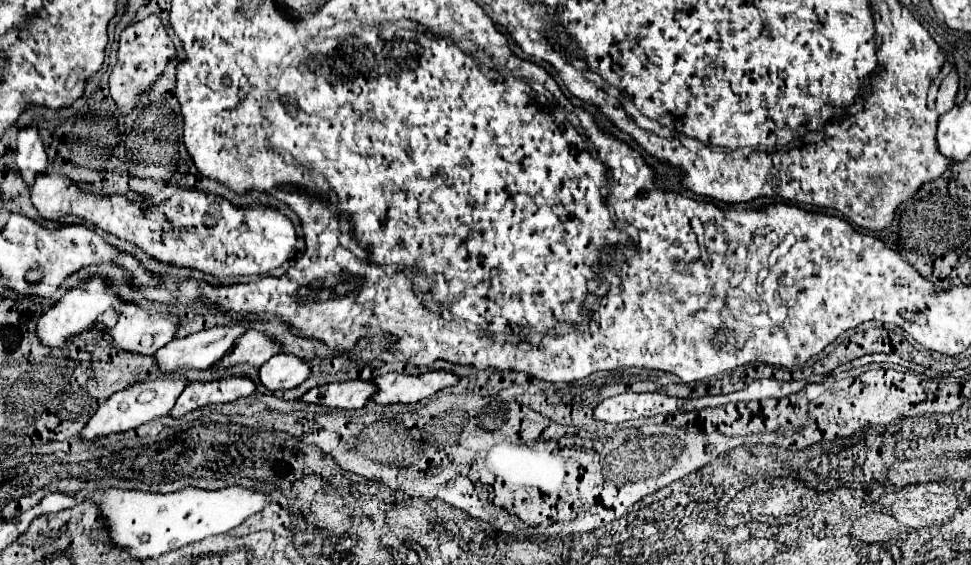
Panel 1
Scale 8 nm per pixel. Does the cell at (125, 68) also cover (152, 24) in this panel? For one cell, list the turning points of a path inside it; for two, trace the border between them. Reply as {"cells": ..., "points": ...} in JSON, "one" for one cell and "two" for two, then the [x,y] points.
{"cells":"one","points":[[145,50]]}

